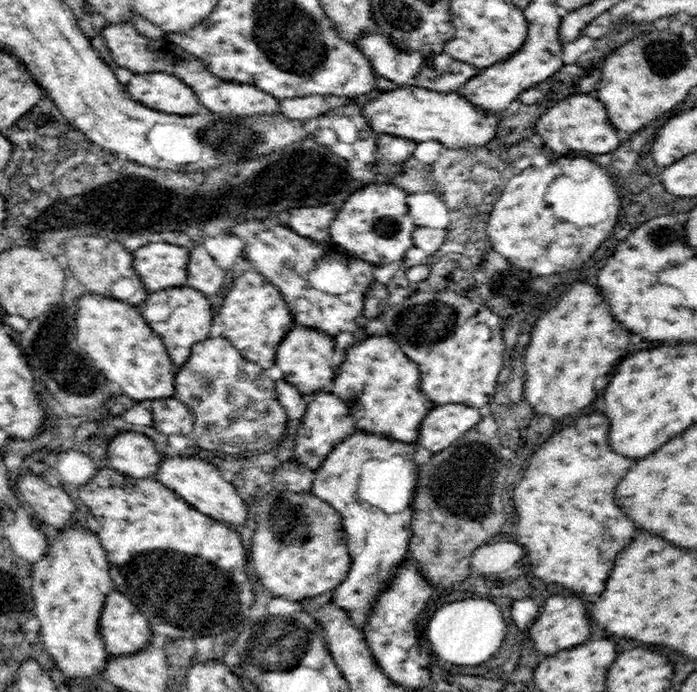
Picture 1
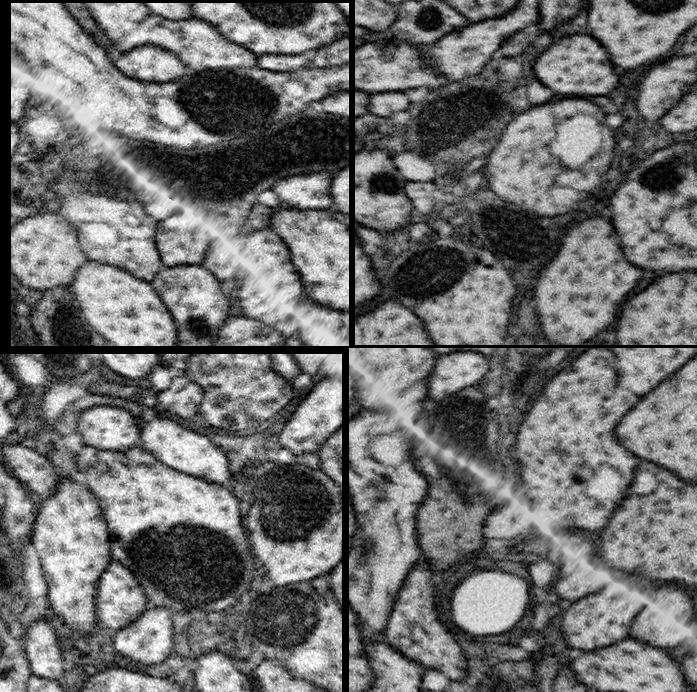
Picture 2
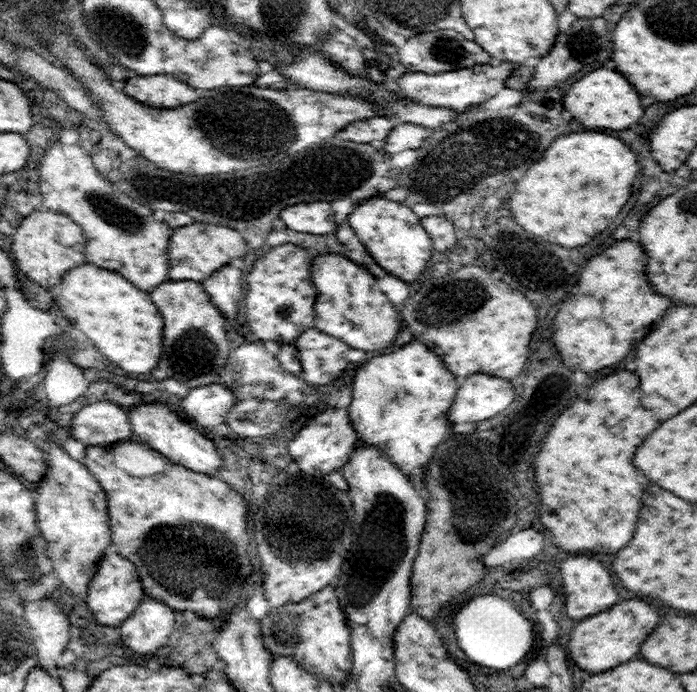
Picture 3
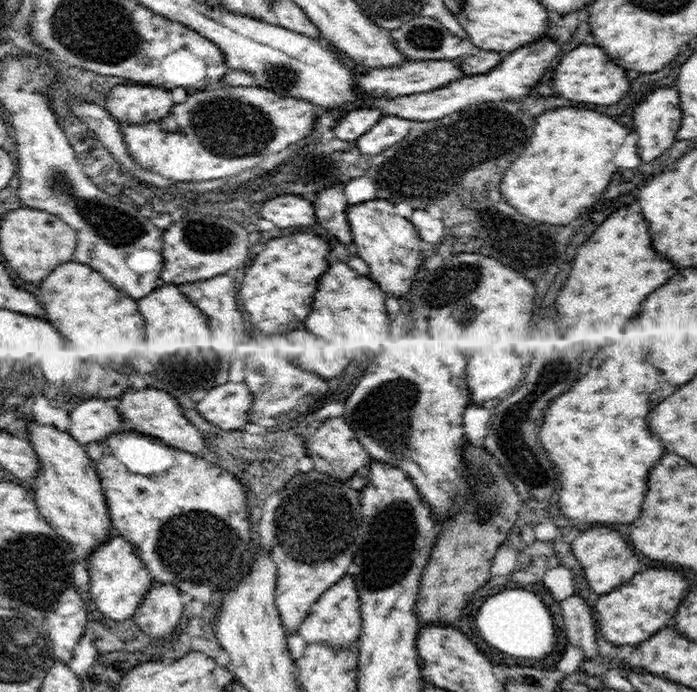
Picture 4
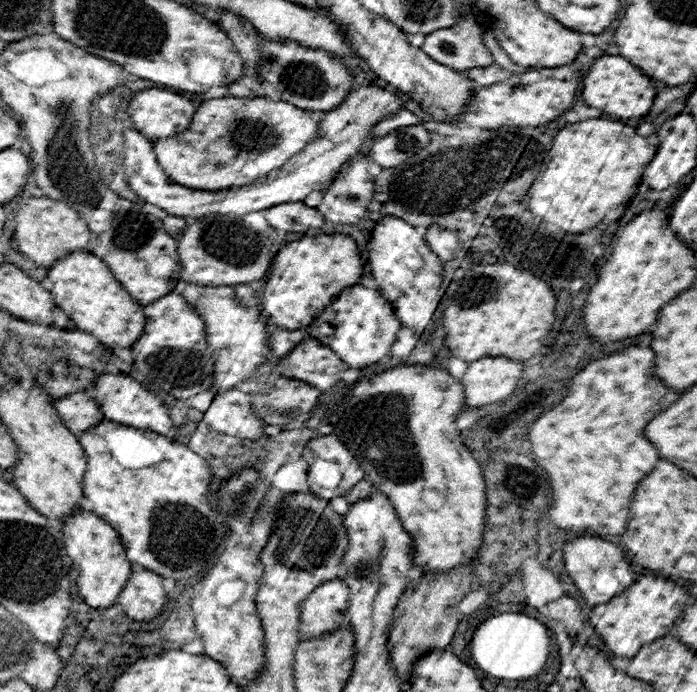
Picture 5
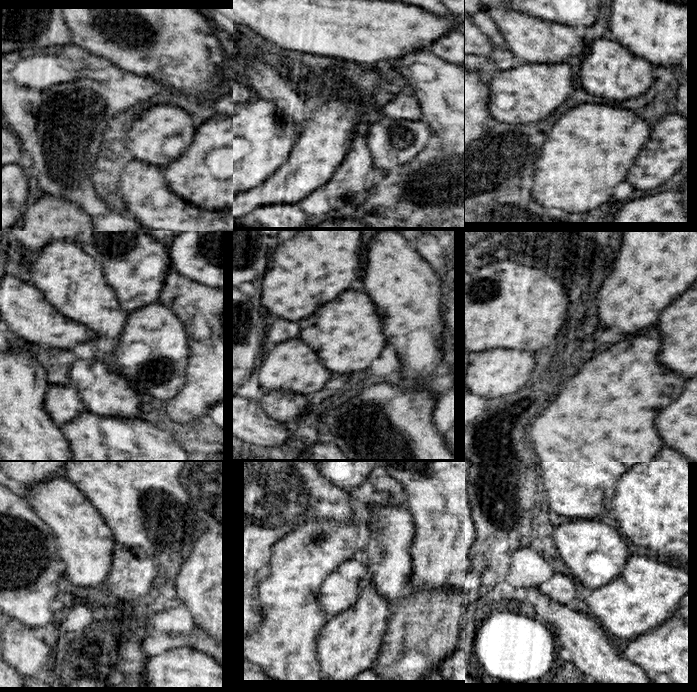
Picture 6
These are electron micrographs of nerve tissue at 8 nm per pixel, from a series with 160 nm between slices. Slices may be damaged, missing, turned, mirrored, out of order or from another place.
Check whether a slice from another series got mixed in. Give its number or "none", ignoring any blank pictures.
none

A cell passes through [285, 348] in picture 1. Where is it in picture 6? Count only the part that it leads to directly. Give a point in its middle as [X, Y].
[291, 366]

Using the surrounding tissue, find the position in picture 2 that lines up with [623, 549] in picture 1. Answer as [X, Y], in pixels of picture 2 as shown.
[624, 497]

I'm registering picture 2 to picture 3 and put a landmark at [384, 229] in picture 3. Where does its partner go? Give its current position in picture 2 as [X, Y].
[368, 198]

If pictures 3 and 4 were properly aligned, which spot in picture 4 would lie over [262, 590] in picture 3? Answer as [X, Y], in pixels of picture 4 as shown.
[276, 586]

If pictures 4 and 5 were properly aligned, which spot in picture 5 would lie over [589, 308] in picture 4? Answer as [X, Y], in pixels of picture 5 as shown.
[599, 325]

